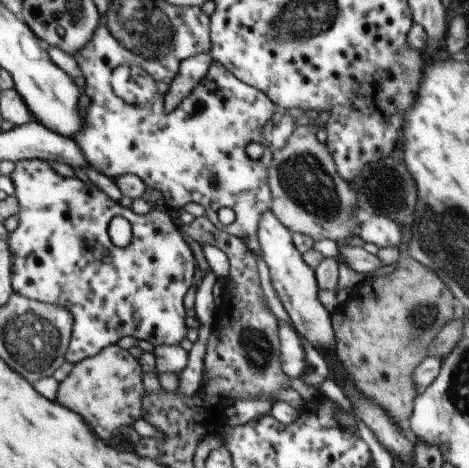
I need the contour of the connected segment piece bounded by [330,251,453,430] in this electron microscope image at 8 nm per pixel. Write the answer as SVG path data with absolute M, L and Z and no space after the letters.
M399 251L394 270L387 275L366 275L364 279L350 287L348 299L330 312L331 326L335 332L335 358L343 368L349 382L355 382L355 388L375 402L379 408L387 410L389 418L395 418L395 424L401 430L407 430L410 415L413 413L413 402L417 389L413 381L413 373L427 355L437 332L447 324L453 316L453 296L441 284L442 279L417 260L413 260L405 251Z

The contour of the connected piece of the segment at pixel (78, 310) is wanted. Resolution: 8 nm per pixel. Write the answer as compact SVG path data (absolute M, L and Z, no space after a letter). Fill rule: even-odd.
M41 159L21 160L14 163L14 169L10 172L9 178L14 186L14 197L18 202L17 226L15 230L8 233L7 246L10 247L10 253L13 255L13 275L10 278L10 285L15 293L20 294L28 299L33 299L45 304L54 304L67 309L67 312L73 317L73 324L70 332L70 339L64 354L65 361L69 364L75 364L82 361L84 358L93 357L100 350L109 345L115 345L117 340L122 336L129 336L136 340L145 340L151 346L171 346L179 344L181 338L185 338L185 310L181 306L181 298L185 294L185 290L191 286L191 276L193 276L193 258L191 252L187 248L187 244L181 240L179 228L173 226L169 220L169 216L165 212L150 209L144 215L138 215L129 208L121 208L117 201L109 200L109 198L100 191L96 186L91 184L91 181L84 179L81 175L75 178L65 178L59 176L57 172L53 172L53 168L49 166L50 162ZM119 216L125 218L131 226L131 242L123 248L113 246L109 240L107 225L114 217Z

